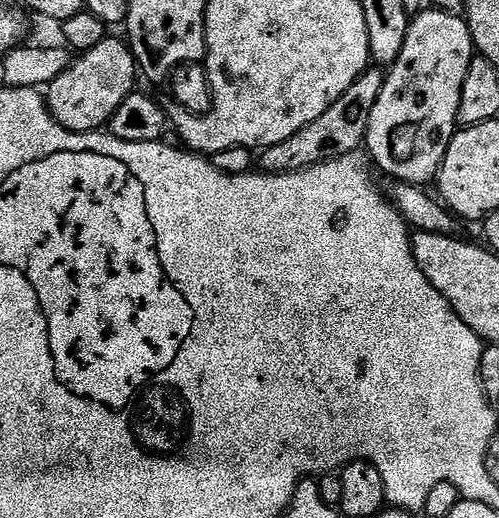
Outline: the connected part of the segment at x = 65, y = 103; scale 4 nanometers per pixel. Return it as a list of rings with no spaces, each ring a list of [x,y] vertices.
[[[106,37],[94,49],[83,52],[79,57],[73,58],[69,62],[68,69],[62,72],[46,88],[46,102],[48,111],[68,131],[100,131],[114,117],[114,109],[126,101],[126,97],[137,90],[138,68],[136,59],[132,56],[132,48],[128,46],[123,38],[112,39]]]

